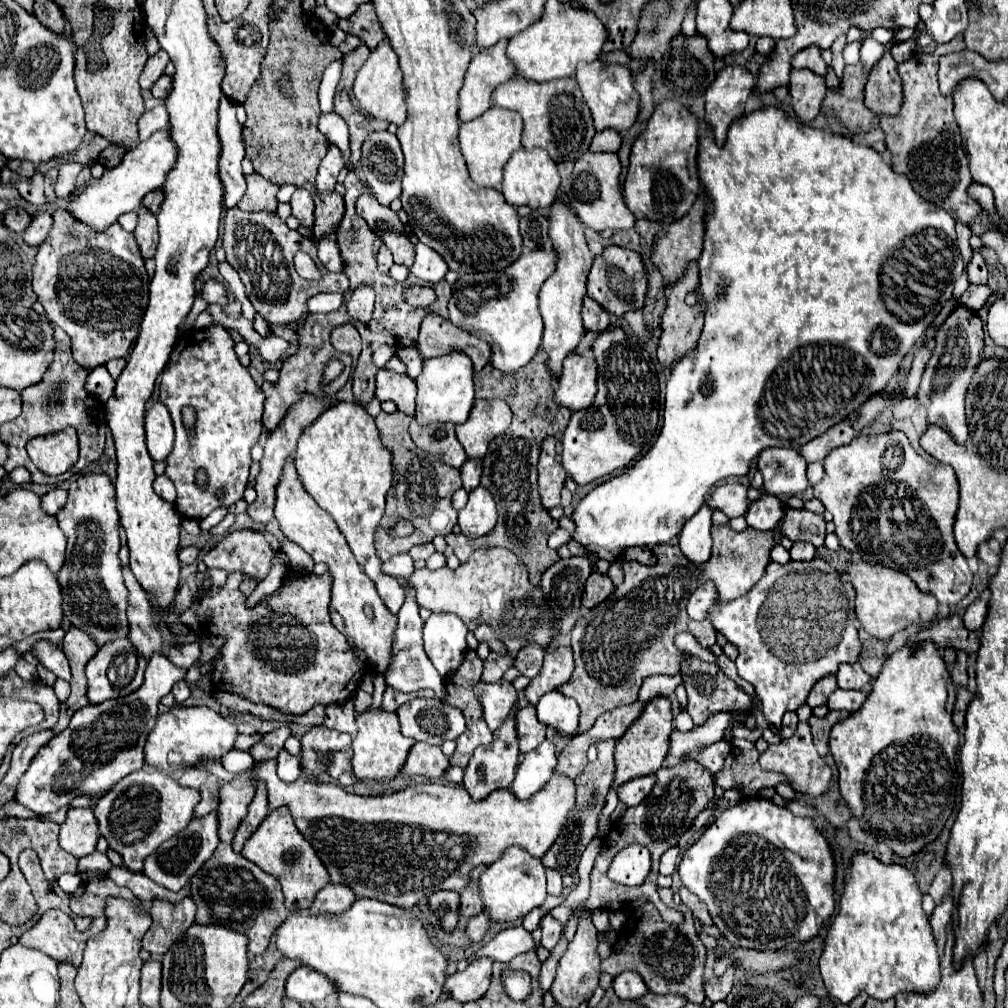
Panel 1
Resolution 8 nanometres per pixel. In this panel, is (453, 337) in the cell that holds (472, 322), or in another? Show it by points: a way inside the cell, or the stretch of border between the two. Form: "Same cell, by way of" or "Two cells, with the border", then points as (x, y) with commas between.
Two cells, with the border (449, 319), (454, 326), (477, 336), (479, 339), (485, 340), (485, 343), (489, 344), (489, 363)

